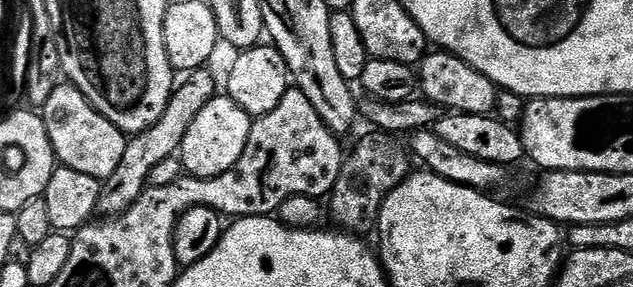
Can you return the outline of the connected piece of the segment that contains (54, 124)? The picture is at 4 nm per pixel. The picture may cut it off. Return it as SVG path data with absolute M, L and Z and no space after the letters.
M67 81L61 82L54 93L50 93L50 101L46 101L42 114L56 158L63 166L78 169L78 173L86 173L101 181L116 172L124 159L125 132L99 115L78 88Z

